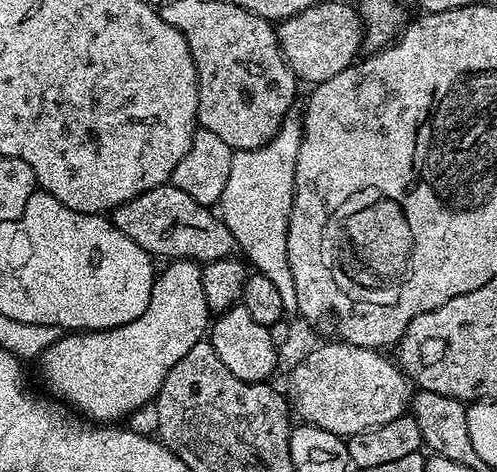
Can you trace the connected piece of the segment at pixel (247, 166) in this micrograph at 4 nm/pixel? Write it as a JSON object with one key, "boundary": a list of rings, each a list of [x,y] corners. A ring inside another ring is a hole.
{"boundary":[[[289,117],[268,143],[249,151],[235,152],[230,178],[226,181],[226,189],[222,189],[218,204],[218,214],[234,235],[239,250],[254,263],[253,268],[259,274],[269,277],[281,289],[290,289],[293,285],[286,237],[292,194],[296,191],[294,173],[301,141],[301,120]]]}

